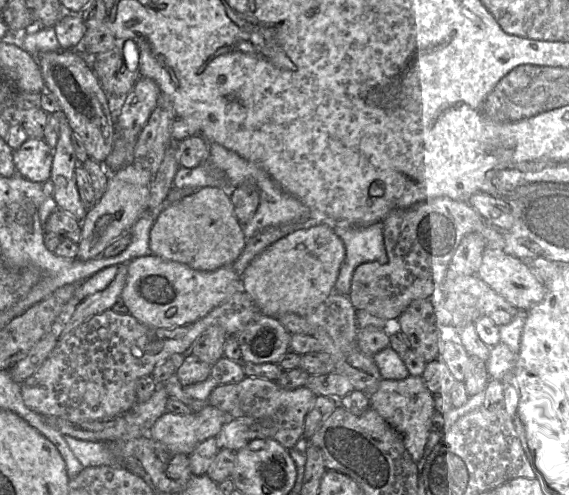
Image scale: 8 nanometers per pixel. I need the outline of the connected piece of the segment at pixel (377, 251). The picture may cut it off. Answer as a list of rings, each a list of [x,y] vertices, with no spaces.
[[[325,220],[342,239],[346,256],[341,266],[339,277],[334,290],[342,295],[349,295],[351,281],[356,268],[371,261],[388,262],[388,256],[384,244],[383,222],[366,227],[352,226],[347,222],[332,223]]]

